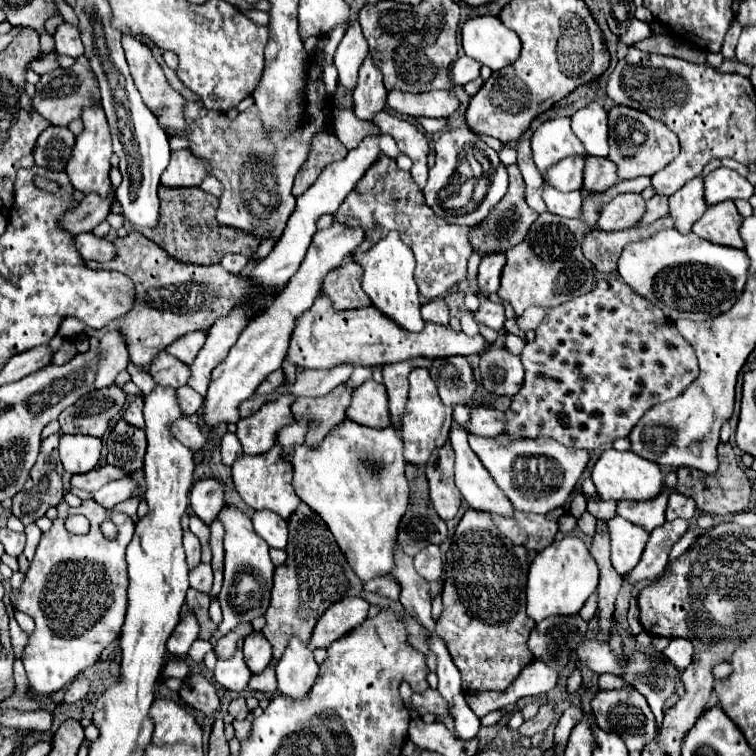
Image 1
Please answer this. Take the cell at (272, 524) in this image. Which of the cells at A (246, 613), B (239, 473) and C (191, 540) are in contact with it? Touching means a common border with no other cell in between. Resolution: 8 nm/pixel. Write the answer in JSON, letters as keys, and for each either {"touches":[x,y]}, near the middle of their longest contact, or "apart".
{"A":{"touches":[256,532]},"B":{"touches":[271,510]},"C":"apart"}

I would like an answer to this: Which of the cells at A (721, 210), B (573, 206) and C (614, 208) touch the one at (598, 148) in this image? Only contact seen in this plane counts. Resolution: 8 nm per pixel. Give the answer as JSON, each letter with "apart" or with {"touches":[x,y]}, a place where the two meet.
{"A":"apart","B":"apart","C":"apart"}

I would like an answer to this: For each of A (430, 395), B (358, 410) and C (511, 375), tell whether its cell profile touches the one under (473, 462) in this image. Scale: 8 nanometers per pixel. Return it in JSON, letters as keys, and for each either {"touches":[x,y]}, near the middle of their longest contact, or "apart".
{"A":{"touches":[449,431]},"B":"apart","C":"apart"}

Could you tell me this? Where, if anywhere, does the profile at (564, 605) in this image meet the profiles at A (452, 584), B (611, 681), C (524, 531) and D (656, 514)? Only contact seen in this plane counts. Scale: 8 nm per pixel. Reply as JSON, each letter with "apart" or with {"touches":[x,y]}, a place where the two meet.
{"A":{"touches":[525,596]},"B":"apart","C":{"touches":[546,546]},"D":"apart"}

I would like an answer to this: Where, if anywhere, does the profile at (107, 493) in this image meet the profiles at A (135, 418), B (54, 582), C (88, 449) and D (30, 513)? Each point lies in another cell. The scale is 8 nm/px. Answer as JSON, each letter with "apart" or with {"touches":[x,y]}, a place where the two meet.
{"A":"apart","B":{"touches":[98,503]},"C":"apart","D":"apart"}

